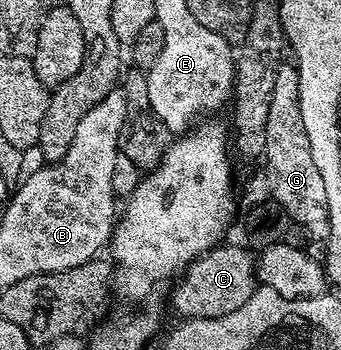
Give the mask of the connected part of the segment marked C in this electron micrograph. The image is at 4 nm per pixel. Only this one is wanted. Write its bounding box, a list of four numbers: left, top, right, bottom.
[173,245,259,320]

